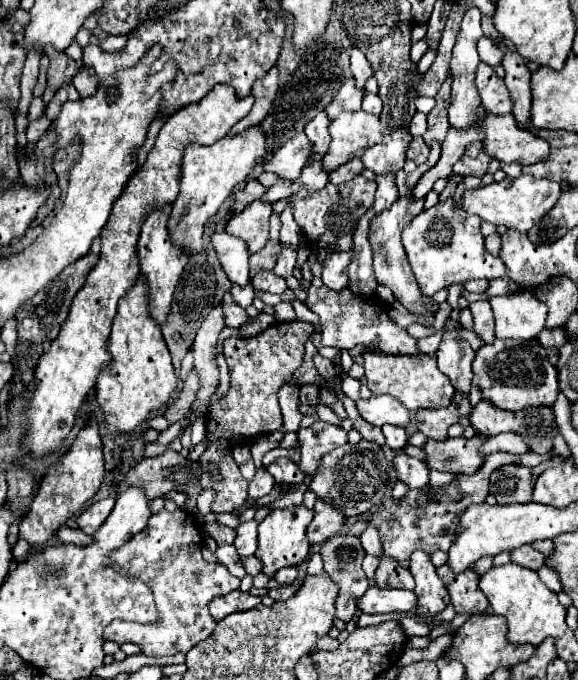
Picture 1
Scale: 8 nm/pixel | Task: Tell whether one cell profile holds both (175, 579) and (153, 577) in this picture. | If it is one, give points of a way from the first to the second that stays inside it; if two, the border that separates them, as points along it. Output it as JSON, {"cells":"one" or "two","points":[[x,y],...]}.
{"cells":"one","points":[[164,577]]}

